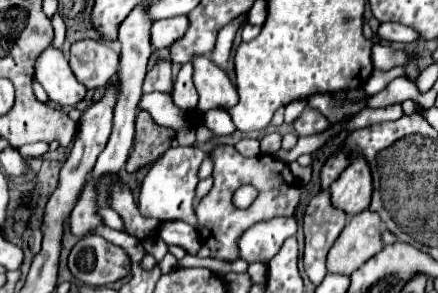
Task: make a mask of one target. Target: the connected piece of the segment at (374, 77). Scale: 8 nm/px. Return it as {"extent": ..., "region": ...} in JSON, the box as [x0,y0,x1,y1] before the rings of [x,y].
{"extent":[364,67,406,97],"region":[[[394,67],[394,69],[390,69],[390,71],[380,71],[380,69],[374,69],[372,71],[372,75],[370,75],[370,79],[366,81],[366,85],[364,85],[364,91],[372,97],[372,95],[376,95],[378,91],[382,91],[392,79],[396,79],[396,77],[402,77],[402,75],[406,75],[400,67]]]}

